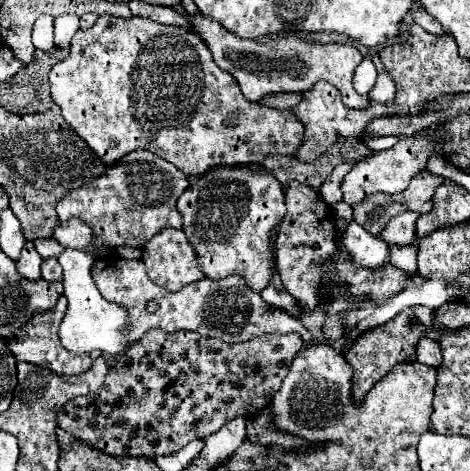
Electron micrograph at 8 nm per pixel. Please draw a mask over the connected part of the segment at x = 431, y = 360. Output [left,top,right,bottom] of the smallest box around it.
[417,336,441,366]

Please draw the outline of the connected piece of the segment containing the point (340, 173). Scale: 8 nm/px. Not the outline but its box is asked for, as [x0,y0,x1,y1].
[319,164,355,204]

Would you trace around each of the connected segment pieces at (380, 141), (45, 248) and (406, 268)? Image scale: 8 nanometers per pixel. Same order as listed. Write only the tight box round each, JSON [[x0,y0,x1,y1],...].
[[365,136,399,150],[33,238,63,258],[389,244,417,276]]

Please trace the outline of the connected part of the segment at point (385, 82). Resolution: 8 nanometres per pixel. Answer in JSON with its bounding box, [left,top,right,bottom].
[369,56,395,104]

